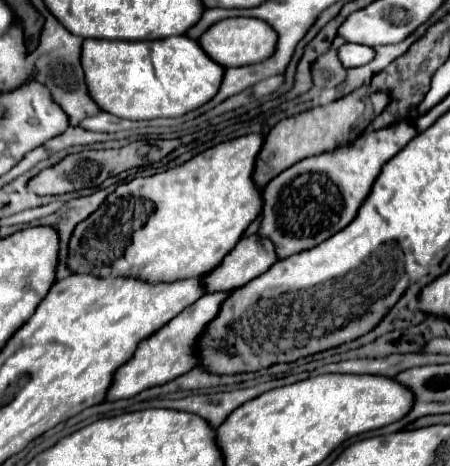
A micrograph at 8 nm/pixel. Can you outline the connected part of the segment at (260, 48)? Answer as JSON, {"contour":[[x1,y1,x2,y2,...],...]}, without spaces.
{"contour":[[252,17,224,19,220,23,214,23,214,27,210,27,200,37,200,45,204,45,204,51,208,51,208,55,224,67,242,67,242,65,260,63,262,59,268,59,274,55,278,45,276,41,278,41,276,31,268,23,260,19,252,19]]}

